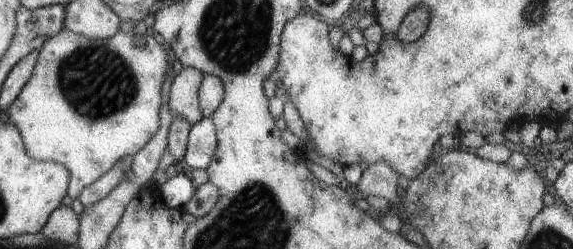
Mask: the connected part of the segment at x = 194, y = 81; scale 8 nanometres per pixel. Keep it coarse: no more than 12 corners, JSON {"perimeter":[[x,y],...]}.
{"perimeter":[[192,67],[173,75],[166,101],[171,118],[194,125],[202,77]]}

